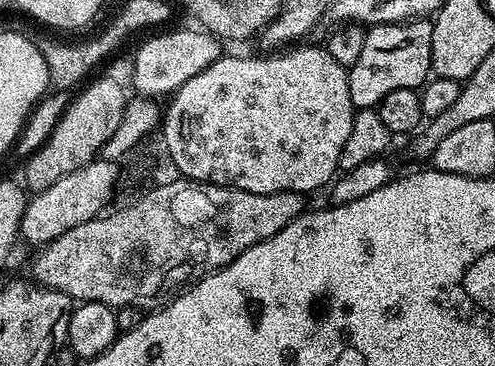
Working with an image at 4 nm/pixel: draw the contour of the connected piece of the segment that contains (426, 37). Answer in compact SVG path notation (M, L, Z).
M417 19L402 21L398 25L374 25L367 30L368 38L362 47L362 55L358 55L358 63L348 69L348 86L350 99L356 109L376 109L380 100L390 91L403 89L419 90L429 80L432 73L432 21Z

